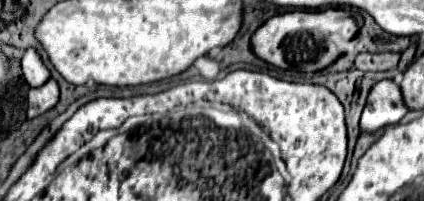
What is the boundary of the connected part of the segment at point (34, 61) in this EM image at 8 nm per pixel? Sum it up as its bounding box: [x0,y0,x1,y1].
[22,47,50,87]

